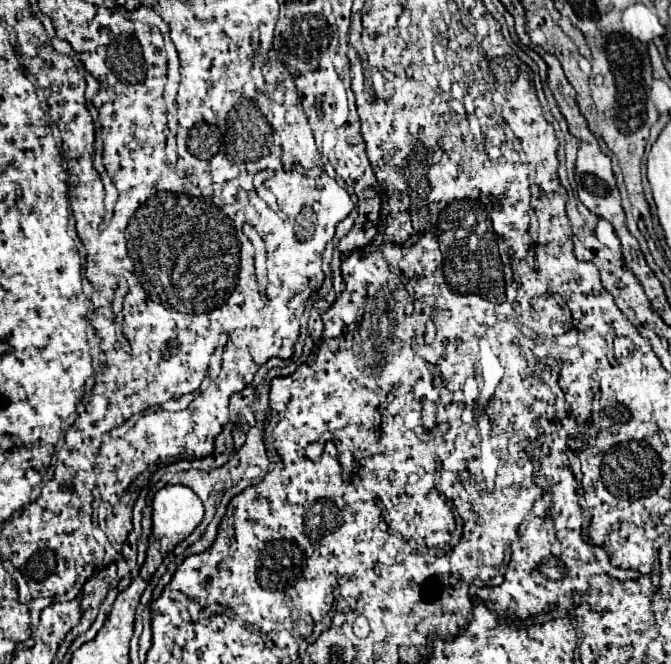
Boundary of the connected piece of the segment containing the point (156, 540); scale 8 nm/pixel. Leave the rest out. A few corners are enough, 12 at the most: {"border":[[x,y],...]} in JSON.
{"border":[[169,485],[153,497],[143,579],[203,519],[189,487]]}

